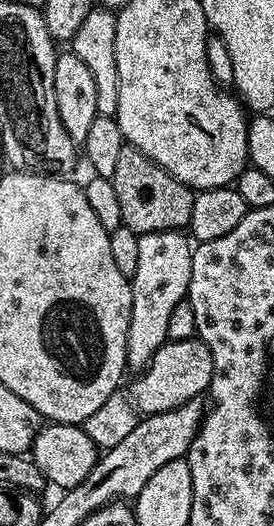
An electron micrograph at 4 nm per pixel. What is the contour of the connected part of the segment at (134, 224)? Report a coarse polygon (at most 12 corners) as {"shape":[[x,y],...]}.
{"shape":[[125,143],[112,178],[122,225],[181,231],[194,190]]}

